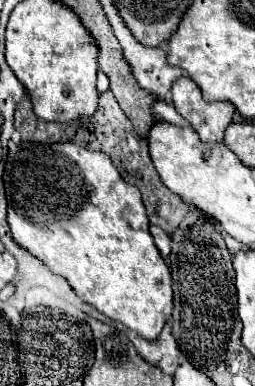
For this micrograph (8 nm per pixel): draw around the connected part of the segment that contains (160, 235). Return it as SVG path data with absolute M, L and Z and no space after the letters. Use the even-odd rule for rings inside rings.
M150 227L150 233L152 233L152 237L154 237L154 241L156 241L156 247L160 249L160 253L164 255L164 257L168 257L170 255L170 235L162 229L162 227Z

